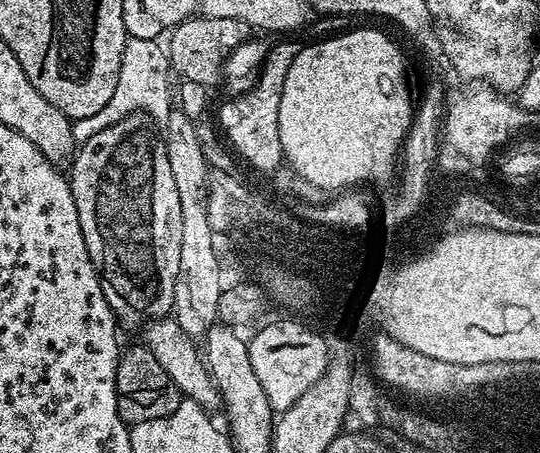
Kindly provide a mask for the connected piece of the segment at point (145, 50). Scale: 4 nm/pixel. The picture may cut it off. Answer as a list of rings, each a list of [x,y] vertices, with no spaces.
[[[129,37],[123,47],[123,59],[119,63],[119,83],[115,83],[111,100],[102,109],[95,111],[95,115],[73,121],[74,142],[91,139],[91,135],[99,135],[99,131],[130,115],[150,113],[158,123],[164,122],[175,101],[175,89],[172,84],[169,86],[169,77],[171,78],[169,59],[162,42]]]

